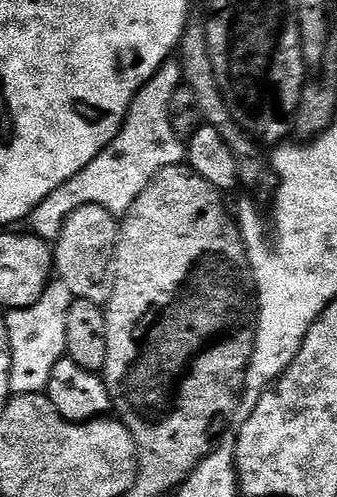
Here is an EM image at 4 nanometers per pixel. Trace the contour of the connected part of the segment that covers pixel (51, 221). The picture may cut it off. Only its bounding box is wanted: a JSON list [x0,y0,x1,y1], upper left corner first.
[31,61,187,241]

